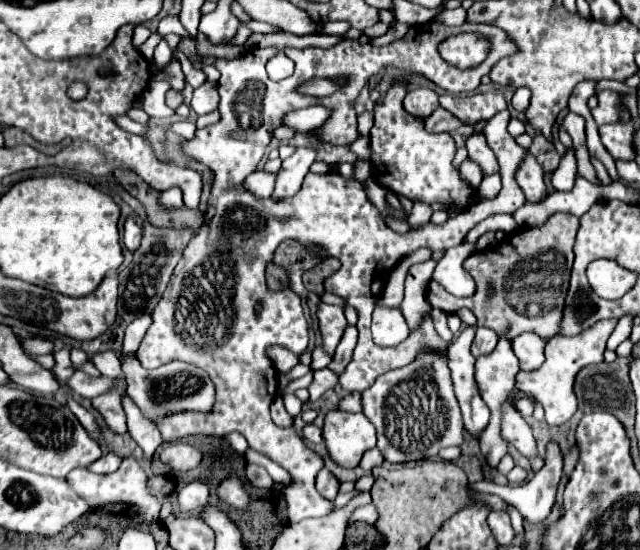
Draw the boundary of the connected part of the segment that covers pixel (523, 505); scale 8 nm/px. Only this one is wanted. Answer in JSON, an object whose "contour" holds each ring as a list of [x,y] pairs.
{"contour":[[[549,444],[547,446],[545,466],[527,484],[521,484],[521,486],[499,486],[499,484],[483,479],[476,483],[470,483],[469,490],[488,494],[499,494],[505,502],[513,504],[521,512],[523,520],[527,520],[529,524],[539,524],[539,522],[543,522],[551,514],[551,508],[555,504],[555,494],[557,494],[557,486],[559,486],[561,474],[563,474],[563,458],[561,458],[561,452],[559,452],[557,444]]]}

